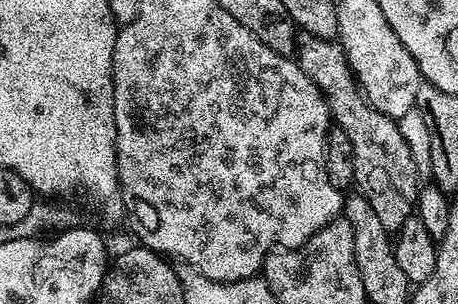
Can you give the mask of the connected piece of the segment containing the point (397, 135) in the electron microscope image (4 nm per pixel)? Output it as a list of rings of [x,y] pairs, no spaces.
[[[303,34],[296,43],[296,62],[299,72],[314,82],[322,96],[325,97],[337,130],[348,133],[348,141],[352,141],[354,183],[357,190],[380,216],[380,222],[384,225],[384,229],[391,233],[397,233],[404,225],[404,221],[408,221],[408,217],[415,214],[420,186],[420,180],[418,180],[420,172],[416,161],[412,161],[412,149],[408,149],[408,141],[404,141],[404,133],[398,128],[398,120],[380,113],[367,101],[362,93],[362,88],[358,86],[354,78],[354,70],[346,60],[346,52],[343,51],[341,42]]]

